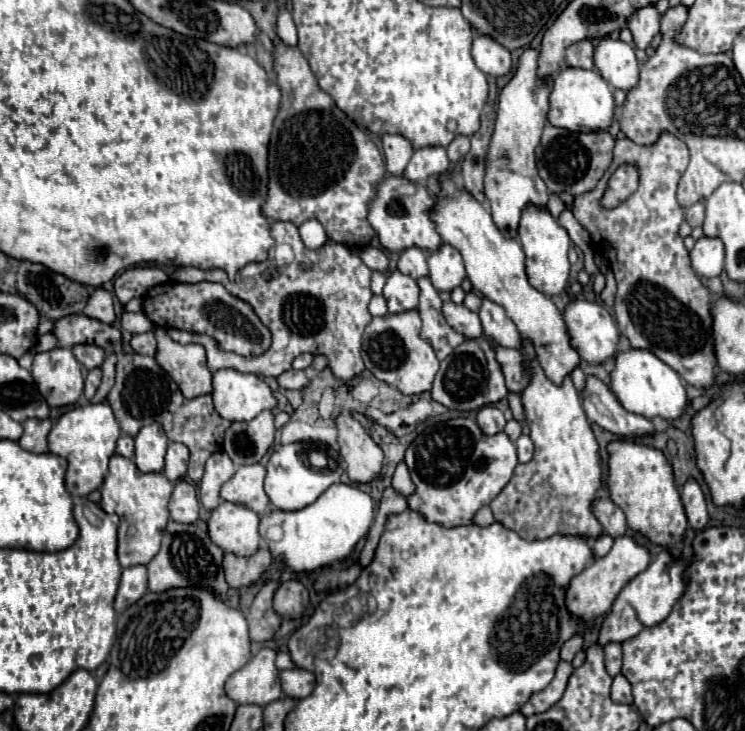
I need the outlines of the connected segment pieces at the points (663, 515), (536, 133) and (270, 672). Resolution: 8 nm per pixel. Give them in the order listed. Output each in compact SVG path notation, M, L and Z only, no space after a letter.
M625 439L611 441L607 445L607 453L609 453L607 491L615 505L623 509L629 527L633 531L641 531L653 543L659 543L667 549L675 549L675 553L679 553L683 533L687 529L687 517L673 479L671 463L659 449Z
M527 47L519 57L517 69L509 83L499 93L499 109L495 121L495 133L491 137L489 161L485 169L485 195L491 205L495 225L505 237L515 237L521 211L527 205L547 205L547 185L537 173L535 147L539 145L541 131L547 123L549 109L549 79L537 75L539 49Z
M261 649L247 665L235 671L227 679L227 695L243 705L269 705L281 697L281 683L279 683L279 669L275 667L277 653L273 649Z

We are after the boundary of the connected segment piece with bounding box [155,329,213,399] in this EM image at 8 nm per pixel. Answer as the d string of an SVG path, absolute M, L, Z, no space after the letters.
M157 329L155 361L179 385L183 397L191 399L203 393L211 393L213 375L207 369L205 349L201 345L175 343L163 329Z

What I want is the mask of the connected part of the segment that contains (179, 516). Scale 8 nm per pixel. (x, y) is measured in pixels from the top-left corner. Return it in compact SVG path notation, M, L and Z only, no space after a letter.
M179 481L169 499L169 513L171 519L179 523L195 523L199 515L199 501L193 483Z

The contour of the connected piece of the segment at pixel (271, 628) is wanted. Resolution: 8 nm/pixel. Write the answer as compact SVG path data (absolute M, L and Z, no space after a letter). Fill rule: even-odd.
M265 581L249 607L249 637L251 641L269 641L281 627L283 617L273 611L273 595L281 587L281 581Z

